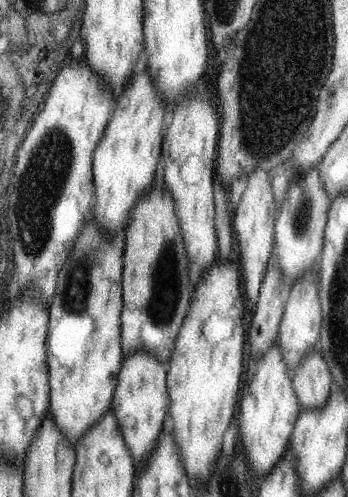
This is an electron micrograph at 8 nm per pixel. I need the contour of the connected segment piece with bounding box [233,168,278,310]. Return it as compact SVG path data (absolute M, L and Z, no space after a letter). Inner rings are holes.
M260 168L248 174L247 187L243 192L235 212L234 234L236 234L238 248L238 262L243 269L244 288L247 289L250 309L253 310L259 300L259 290L263 284L263 278L266 274L266 264L272 252L272 242L274 242L274 220L276 220L276 204L272 198L270 190L270 180L268 180L268 170Z

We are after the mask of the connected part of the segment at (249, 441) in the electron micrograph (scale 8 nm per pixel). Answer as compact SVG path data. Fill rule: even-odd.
M278 342L270 346L260 360L254 360L252 356L248 358L246 385L244 396L240 401L236 428L240 430L240 442L242 442L242 450L248 456L248 464L252 464L252 472L260 480L266 478L287 454L295 424L302 414L302 402L295 390L292 390L286 364L288 362Z

